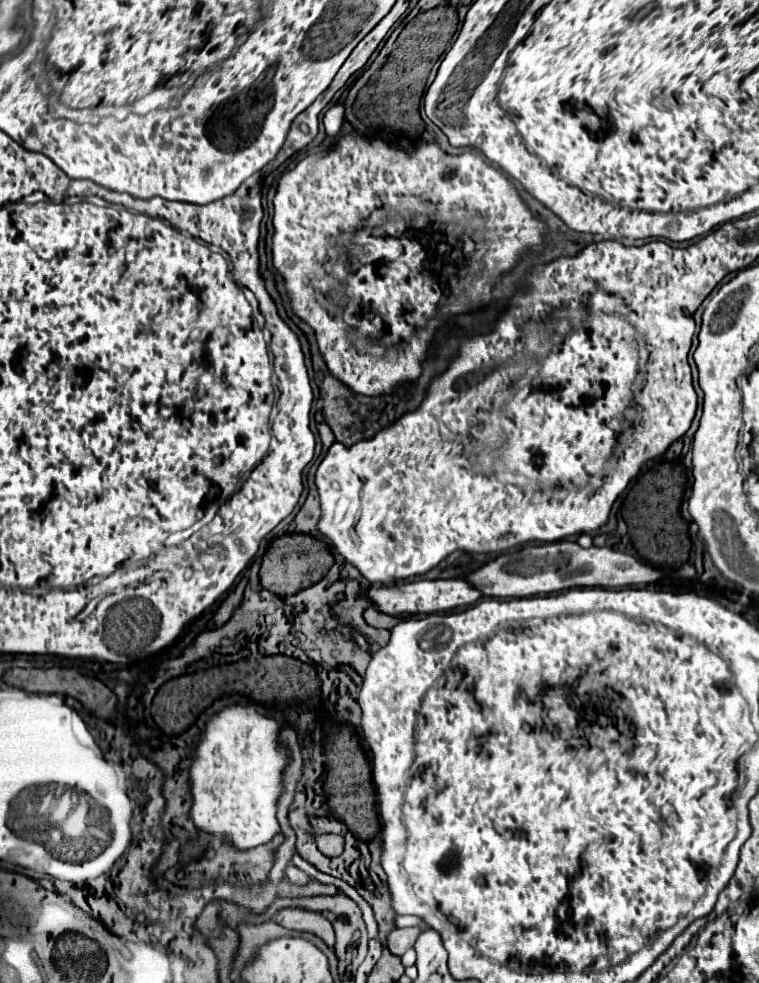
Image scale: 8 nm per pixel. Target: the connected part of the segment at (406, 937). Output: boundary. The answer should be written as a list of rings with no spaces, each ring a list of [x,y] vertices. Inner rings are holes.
[[[404,927],[404,929],[394,929],[390,935],[388,935],[388,949],[402,957],[406,949],[410,949],[416,941],[416,937],[420,935],[420,927]]]

